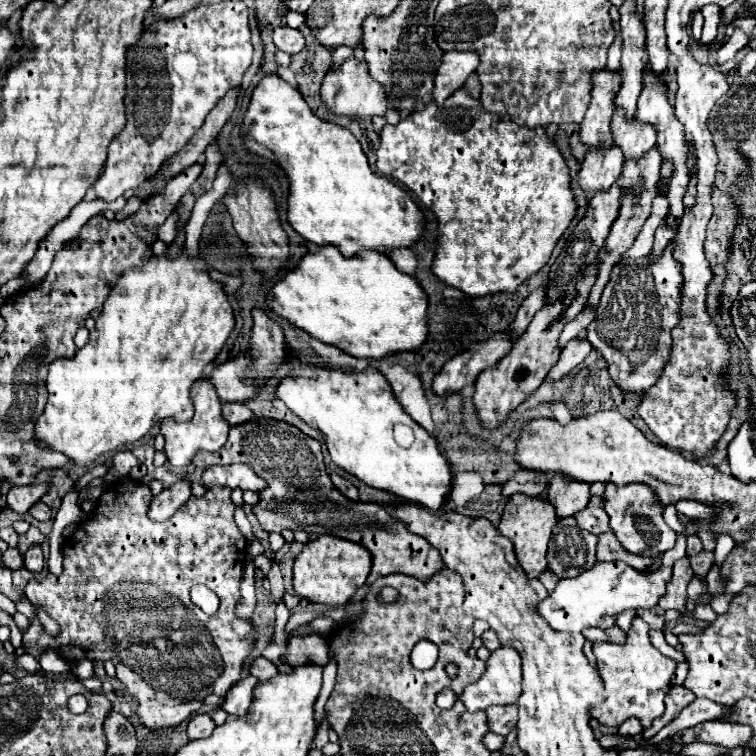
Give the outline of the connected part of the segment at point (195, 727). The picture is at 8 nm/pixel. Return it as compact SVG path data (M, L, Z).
M198 714L194 718L188 720L188 738L196 740L196 738L208 738L214 730L214 722L208 714Z

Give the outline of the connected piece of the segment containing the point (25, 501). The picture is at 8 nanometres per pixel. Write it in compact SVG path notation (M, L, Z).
M34 484L34 486L14 486L8 492L8 508L18 514L26 514L32 504L40 500L40 496L48 492L48 484Z

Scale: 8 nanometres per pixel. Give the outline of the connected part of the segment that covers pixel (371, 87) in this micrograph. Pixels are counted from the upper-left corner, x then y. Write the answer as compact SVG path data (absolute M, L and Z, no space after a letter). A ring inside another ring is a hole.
M348 58L340 68L326 74L324 84L320 88L320 98L326 104L326 108L336 116L360 116L360 118L372 118L372 116L384 116L388 106L384 100L384 88L368 76L366 62L358 62L356 58Z

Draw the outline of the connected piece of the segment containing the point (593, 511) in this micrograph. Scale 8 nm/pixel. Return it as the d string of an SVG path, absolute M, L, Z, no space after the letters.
M592 496L590 504L582 512L578 512L574 518L576 518L578 526L590 534L600 536L600 534L610 530L608 514L604 510L604 498L600 498L600 496Z

